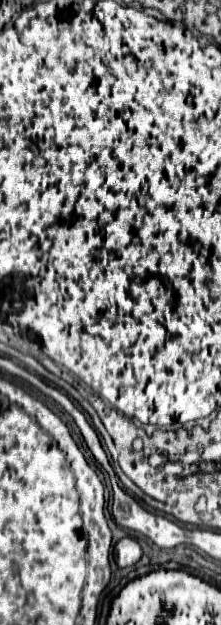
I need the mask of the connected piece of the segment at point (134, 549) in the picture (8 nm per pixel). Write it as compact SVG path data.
M130 537L118 541L116 547L114 547L116 565L122 567L122 569L124 569L124 567L130 567L130 565L134 565L134 563L138 563L140 557L142 557L142 547L138 545L138 541L134 541L134 539L130 539Z

